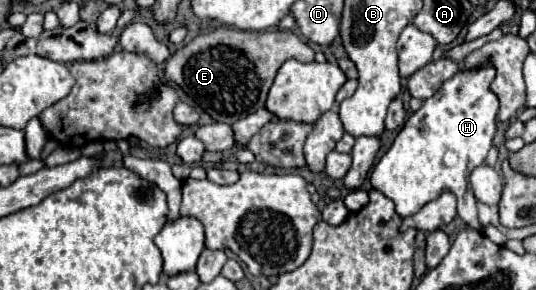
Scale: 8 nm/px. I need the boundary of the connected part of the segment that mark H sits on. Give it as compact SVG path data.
M491 66L457 72L451 80L441 84L441 88L427 98L417 112L409 116L391 148L375 164L371 184L395 202L395 212L401 218L413 216L421 206L449 190L457 196L459 218L467 226L483 230L477 218L477 200L473 198L473 192L467 192L467 184L471 170L485 164L497 128L495 116L499 100L489 90L493 78L495 68Z

